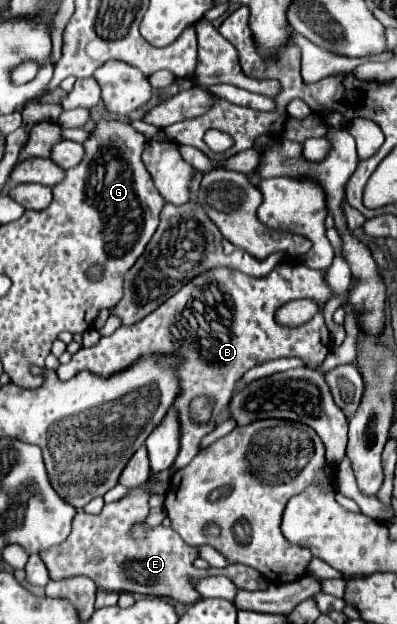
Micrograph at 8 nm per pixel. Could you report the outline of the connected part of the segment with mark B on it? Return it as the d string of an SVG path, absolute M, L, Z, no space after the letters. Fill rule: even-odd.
M280 264L270 274L262 276L262 278L244 276L242 272L228 270L228 268L208 270L206 274L192 278L190 284L182 286L182 290L178 290L172 298L168 298L162 306L158 306L152 314L148 314L140 322L136 322L132 326L120 326L112 336L100 338L100 342L96 346L80 348L68 364L62 364L56 370L56 374L60 380L70 380L80 370L90 370L98 376L110 376L116 370L122 370L122 368L130 366L132 362L136 362L140 354L146 354L146 350L172 350L170 354L182 354L186 358L186 362L182 362L182 370L178 370L178 374L182 374L182 382L180 382L182 396L176 400L176 408L180 412L180 422L182 422L182 438L180 438L180 454L178 454L174 466L184 468L194 458L194 454L198 454L200 440L208 432L214 430L214 426L216 426L214 418L222 410L226 410L226 402L230 402L230 394L236 388L236 382L252 366L268 362L268 360L276 360L276 358L294 356L294 358L302 358L306 362L306 366L316 368L326 358L326 354L330 352L330 334L326 330L324 320L310 320L298 328L284 328L274 322L274 312L284 302L290 302L290 300L310 298L310 300L315 300L321 308L324 308L327 301L332 298L332 290L325 281L325 273L323 270L310 270L300 264ZM200 394L206 394L212 400L212 418L206 424L194 422L188 414L188 404Z

